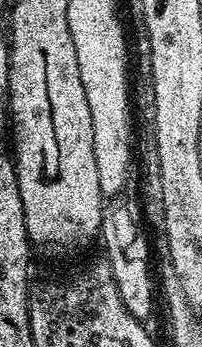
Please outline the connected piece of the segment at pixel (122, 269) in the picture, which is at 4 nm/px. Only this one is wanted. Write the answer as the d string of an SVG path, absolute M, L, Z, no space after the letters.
M114 198L102 209L100 240L106 243L104 259L110 265L116 290L120 290L120 302L128 308L137 320L149 321L150 311L154 308L154 284L156 276L150 273L150 240L146 237L147 225L139 205L127 198Z

